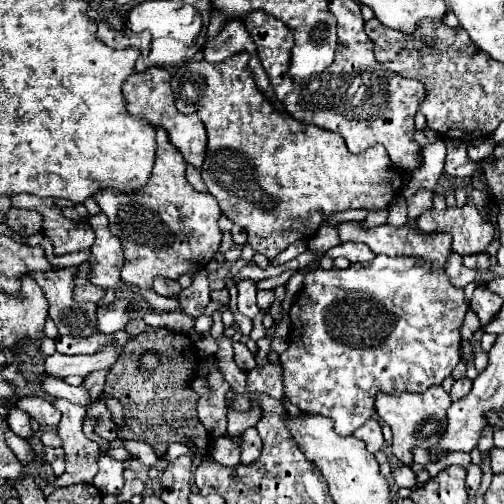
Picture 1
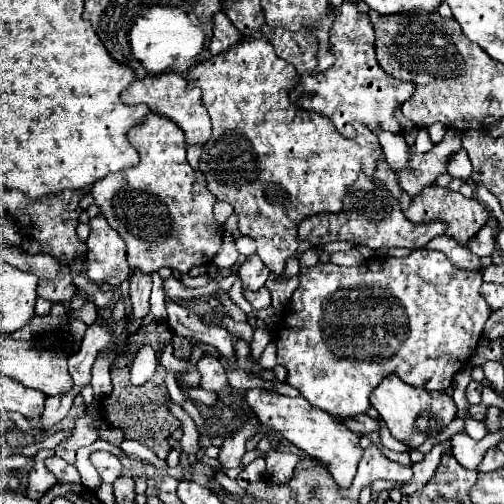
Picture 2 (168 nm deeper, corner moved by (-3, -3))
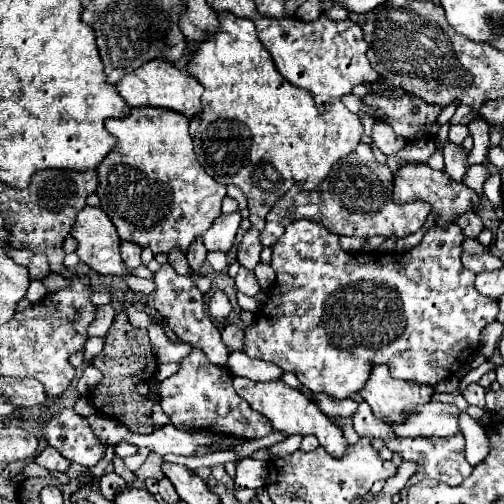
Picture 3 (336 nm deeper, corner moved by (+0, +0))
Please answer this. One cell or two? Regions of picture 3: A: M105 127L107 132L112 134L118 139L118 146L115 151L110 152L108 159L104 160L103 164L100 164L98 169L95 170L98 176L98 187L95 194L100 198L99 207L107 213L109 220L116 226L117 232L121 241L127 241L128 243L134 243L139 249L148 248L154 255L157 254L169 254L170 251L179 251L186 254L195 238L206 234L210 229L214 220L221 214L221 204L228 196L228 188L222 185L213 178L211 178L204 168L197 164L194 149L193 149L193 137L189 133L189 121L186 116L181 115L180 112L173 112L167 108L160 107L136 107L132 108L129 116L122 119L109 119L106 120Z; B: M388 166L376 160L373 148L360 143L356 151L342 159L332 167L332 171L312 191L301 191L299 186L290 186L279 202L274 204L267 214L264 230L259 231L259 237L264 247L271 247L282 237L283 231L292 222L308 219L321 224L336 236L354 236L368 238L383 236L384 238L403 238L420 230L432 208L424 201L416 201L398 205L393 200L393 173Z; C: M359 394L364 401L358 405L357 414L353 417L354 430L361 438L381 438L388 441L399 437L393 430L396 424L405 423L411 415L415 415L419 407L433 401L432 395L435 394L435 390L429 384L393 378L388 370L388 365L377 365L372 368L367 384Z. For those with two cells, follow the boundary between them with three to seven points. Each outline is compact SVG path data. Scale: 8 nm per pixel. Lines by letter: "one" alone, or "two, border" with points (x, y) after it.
A: one
B: one
C: two, border (364, 401), (374, 416), (393, 426)

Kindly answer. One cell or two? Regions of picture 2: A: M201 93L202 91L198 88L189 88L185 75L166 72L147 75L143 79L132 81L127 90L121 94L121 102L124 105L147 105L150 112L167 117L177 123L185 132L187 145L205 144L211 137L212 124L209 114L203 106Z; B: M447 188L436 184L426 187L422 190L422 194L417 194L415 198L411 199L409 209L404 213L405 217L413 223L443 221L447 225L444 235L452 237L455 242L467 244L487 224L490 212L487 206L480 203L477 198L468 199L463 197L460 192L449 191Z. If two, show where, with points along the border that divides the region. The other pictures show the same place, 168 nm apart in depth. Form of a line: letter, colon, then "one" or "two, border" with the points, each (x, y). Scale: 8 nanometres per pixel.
A: one
B: one

